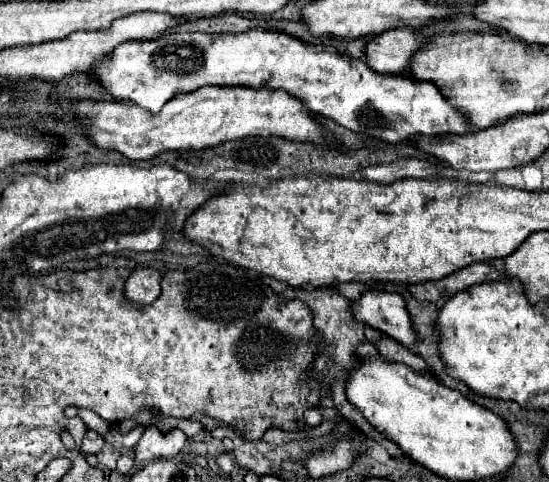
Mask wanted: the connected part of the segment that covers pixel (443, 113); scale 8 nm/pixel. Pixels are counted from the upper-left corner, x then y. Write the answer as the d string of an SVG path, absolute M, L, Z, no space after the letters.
M254 27L236 35L206 35L206 33L166 33L154 41L128 41L114 49L112 59L108 59L100 69L92 73L110 95L116 99L132 101L152 113L158 113L164 103L180 93L192 93L200 87L252 87L252 89L282 89L288 95L302 101L312 113L320 113L338 125L380 139L390 145L404 141L414 141L418 135L438 137L438 135L466 135L476 133L478 127L468 121L450 101L440 93L440 89L430 81L416 81L406 75L384 75L370 69L364 61L340 55L330 45L310 45L292 35L280 31L268 31L264 27Z

